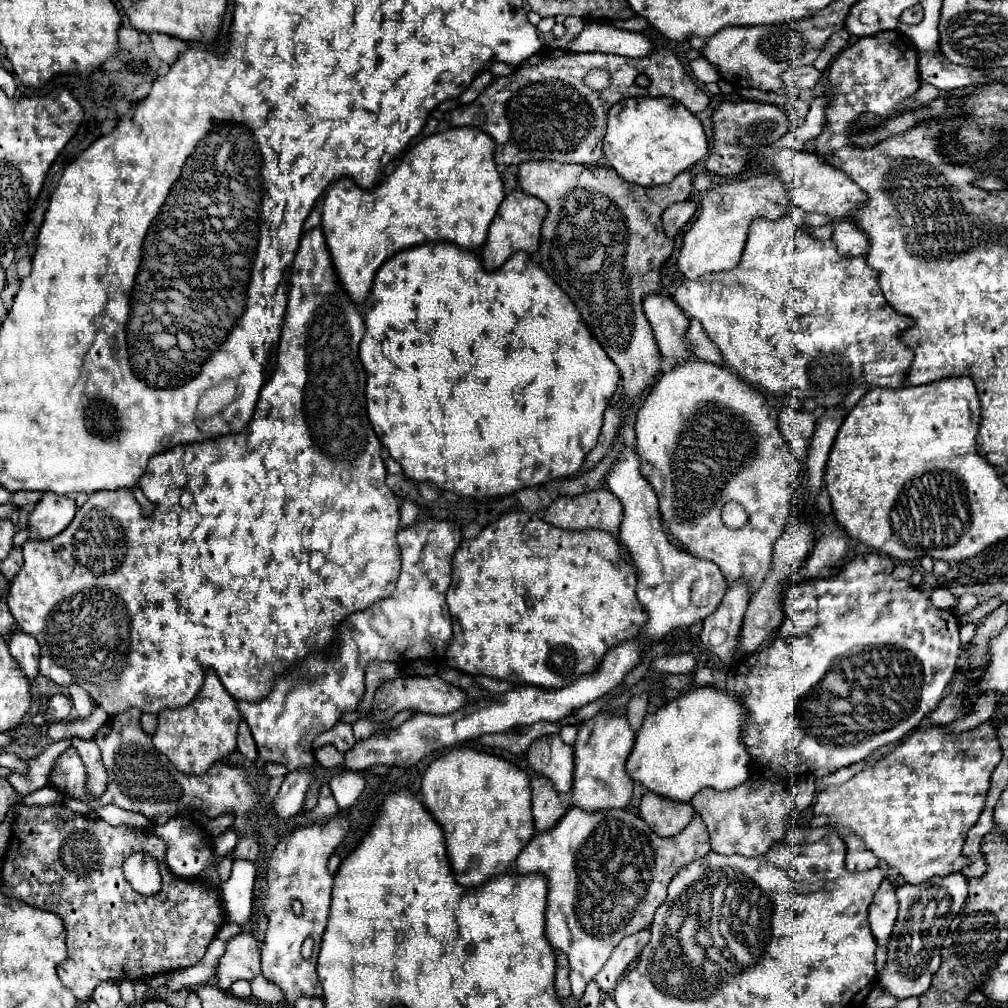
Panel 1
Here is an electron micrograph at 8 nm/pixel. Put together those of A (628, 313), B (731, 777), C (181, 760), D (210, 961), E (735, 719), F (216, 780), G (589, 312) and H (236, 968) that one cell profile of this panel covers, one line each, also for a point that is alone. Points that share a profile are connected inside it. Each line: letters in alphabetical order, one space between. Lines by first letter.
A G
B E
C
D
F
H

